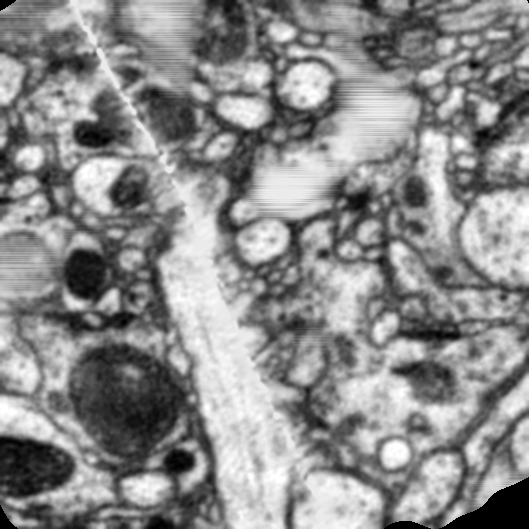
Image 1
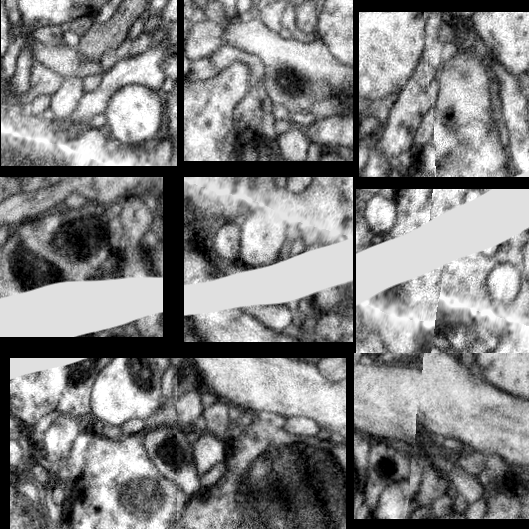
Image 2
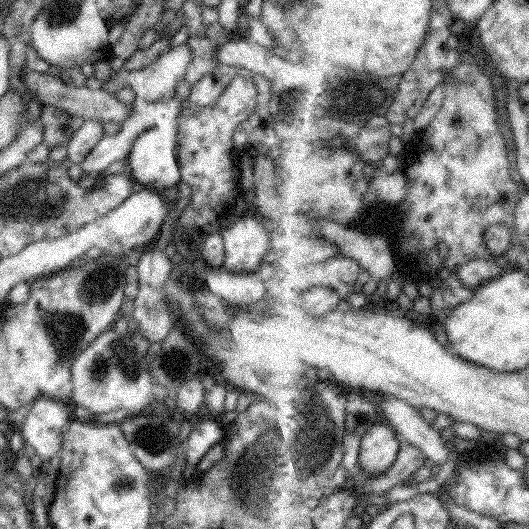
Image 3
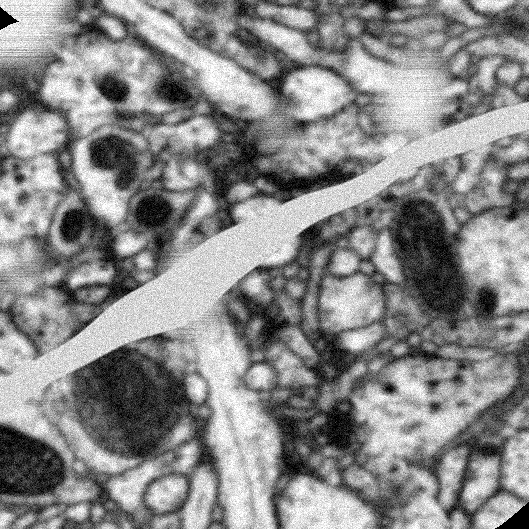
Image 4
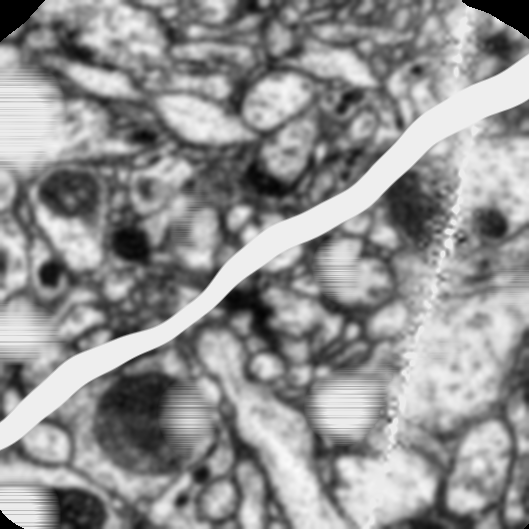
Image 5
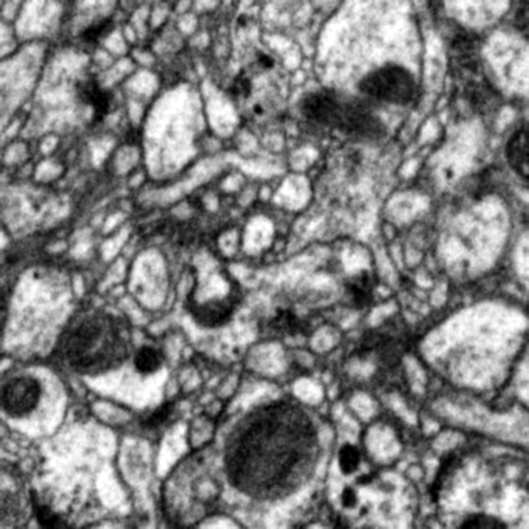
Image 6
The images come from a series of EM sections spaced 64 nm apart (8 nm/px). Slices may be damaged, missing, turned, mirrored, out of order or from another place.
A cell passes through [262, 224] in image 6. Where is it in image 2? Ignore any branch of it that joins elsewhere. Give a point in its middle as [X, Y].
[262, 239]

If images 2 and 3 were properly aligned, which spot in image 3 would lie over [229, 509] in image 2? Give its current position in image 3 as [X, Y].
[228, 493]

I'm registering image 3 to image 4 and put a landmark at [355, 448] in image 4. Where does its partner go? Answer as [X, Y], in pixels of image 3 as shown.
[445, 258]

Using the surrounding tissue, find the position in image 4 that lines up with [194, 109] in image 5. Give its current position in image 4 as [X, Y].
[235, 80]

